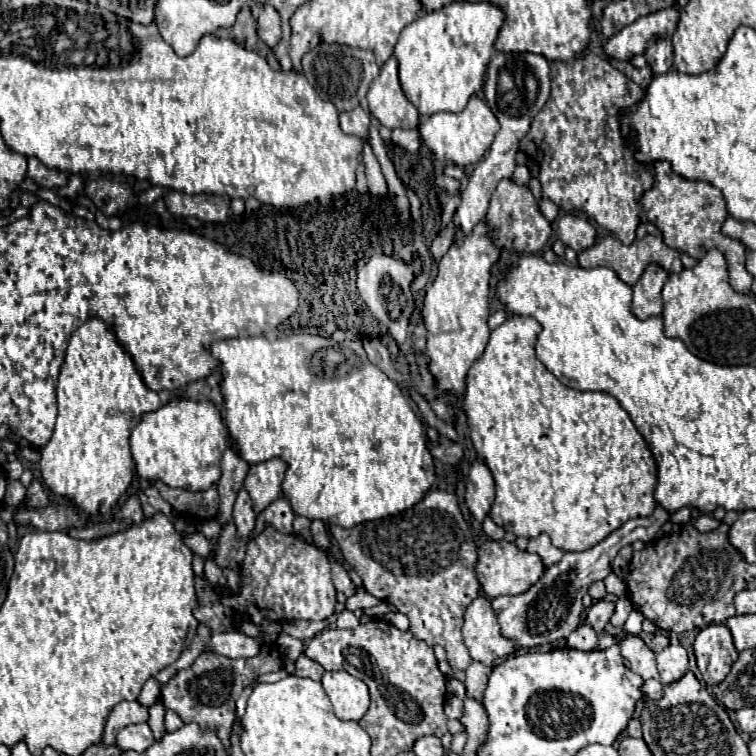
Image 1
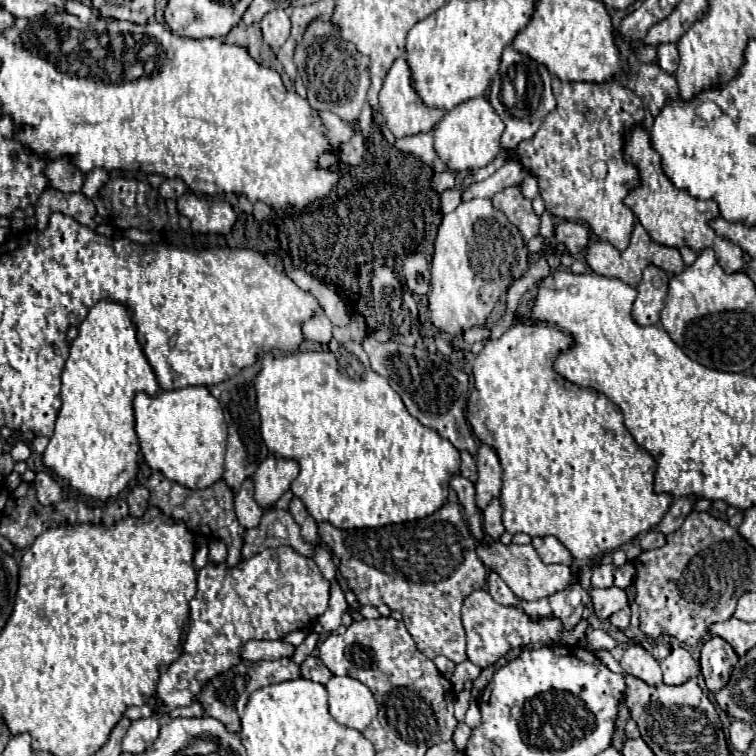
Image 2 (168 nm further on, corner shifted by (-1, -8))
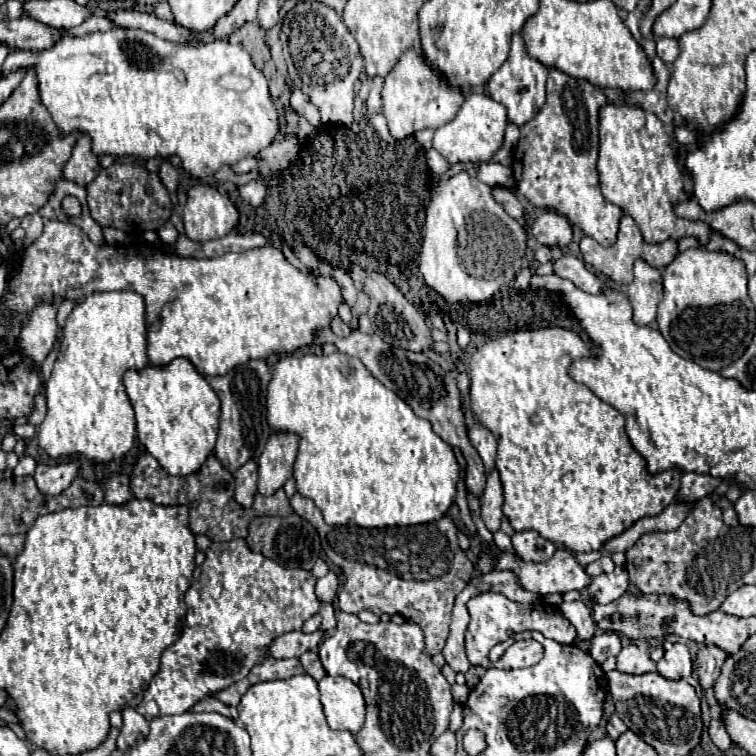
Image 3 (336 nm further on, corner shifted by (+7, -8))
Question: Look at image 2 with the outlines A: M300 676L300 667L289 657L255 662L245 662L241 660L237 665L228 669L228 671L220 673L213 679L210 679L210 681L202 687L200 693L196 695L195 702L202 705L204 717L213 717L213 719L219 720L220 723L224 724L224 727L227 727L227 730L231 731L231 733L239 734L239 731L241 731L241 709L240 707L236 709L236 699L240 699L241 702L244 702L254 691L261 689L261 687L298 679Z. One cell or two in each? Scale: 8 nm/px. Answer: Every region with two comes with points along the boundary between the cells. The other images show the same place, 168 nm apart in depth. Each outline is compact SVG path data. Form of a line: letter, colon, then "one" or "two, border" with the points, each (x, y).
A: one

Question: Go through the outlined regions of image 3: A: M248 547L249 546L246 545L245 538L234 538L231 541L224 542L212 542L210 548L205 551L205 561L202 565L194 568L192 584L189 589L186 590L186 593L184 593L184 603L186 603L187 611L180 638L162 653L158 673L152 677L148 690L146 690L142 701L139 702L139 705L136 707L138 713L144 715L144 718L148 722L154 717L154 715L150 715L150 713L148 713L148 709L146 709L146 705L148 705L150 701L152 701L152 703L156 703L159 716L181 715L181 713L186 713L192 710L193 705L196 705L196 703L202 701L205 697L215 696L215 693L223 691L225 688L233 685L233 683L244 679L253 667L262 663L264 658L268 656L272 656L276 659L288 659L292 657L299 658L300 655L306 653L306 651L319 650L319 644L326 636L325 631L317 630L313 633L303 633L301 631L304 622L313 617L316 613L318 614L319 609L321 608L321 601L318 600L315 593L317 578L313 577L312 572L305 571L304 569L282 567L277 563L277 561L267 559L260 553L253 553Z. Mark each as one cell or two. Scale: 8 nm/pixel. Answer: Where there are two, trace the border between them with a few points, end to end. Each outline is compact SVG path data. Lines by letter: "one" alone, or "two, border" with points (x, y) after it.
A: two, border (300, 630), (292, 630), (278, 636), (267, 647), (266, 652), (269, 655)

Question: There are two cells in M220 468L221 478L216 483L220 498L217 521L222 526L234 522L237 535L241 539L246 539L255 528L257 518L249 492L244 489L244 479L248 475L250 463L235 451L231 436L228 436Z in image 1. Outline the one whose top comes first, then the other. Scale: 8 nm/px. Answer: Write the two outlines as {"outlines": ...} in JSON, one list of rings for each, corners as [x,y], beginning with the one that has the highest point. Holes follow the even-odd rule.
{"outlines":[[[[228,436],[228,444],[221,458],[220,468],[221,478],[216,483],[220,498],[217,521],[224,526],[226,523],[232,522],[232,511],[237,493],[241,488],[244,488],[244,479],[250,469],[250,463],[247,463],[235,451],[231,436]]],[[[241,488],[237,493],[236,501],[232,511],[232,522],[234,522],[237,535],[246,539],[255,528],[257,514],[253,507],[253,501],[246,489]]]]}

